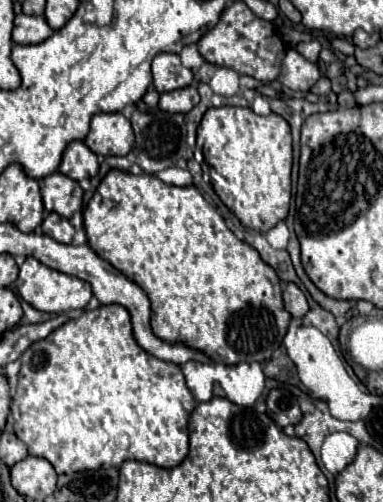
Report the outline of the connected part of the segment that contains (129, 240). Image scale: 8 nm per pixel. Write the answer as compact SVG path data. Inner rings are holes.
M111 170L95 190L83 212L87 244L139 284L151 300L151 328L157 338L169 344L183 344L203 352L215 364L267 362L275 348L281 348L291 322L281 298L281 284L275 270L261 260L257 250L239 240L203 198L195 186L169 186L151 174L127 174Z

